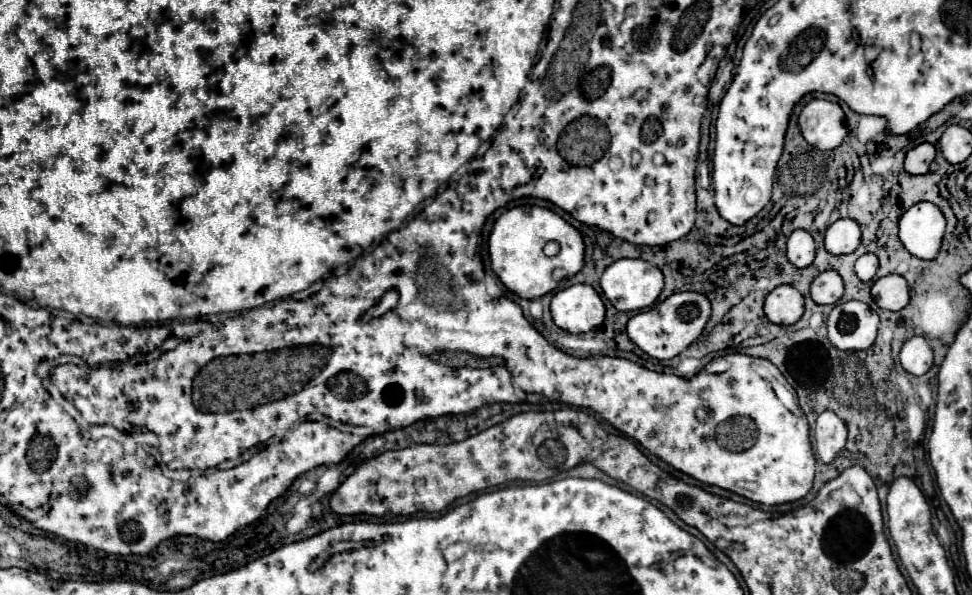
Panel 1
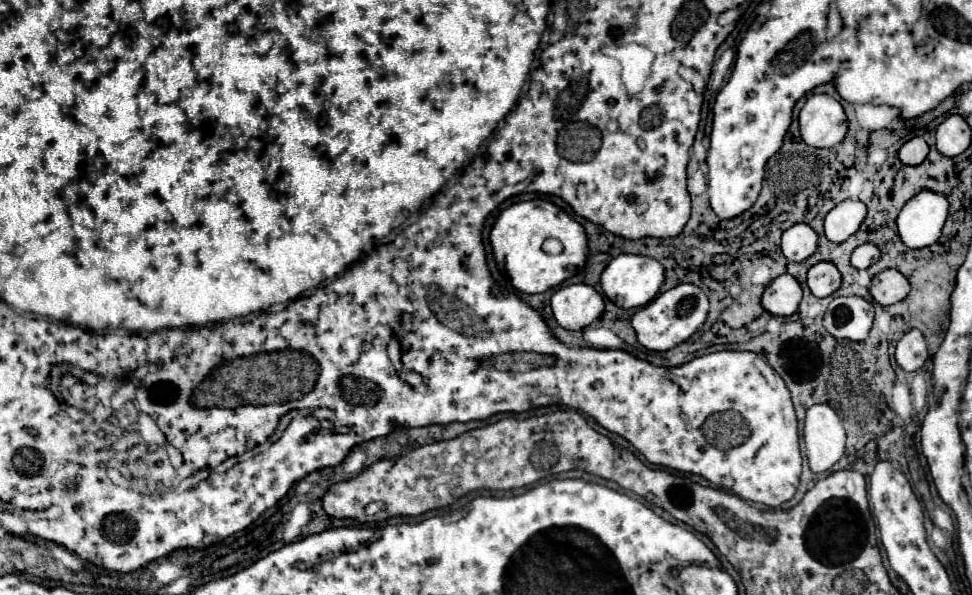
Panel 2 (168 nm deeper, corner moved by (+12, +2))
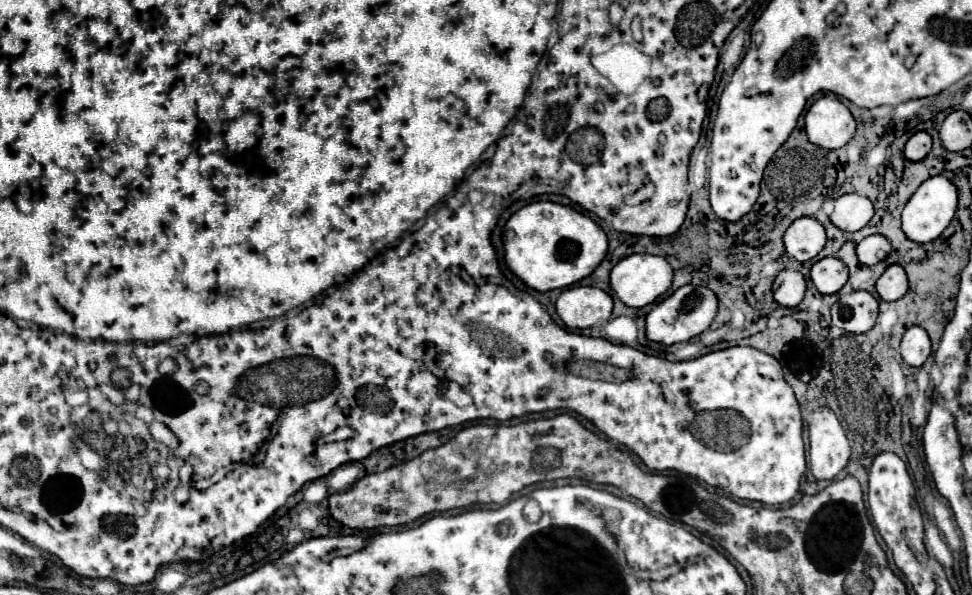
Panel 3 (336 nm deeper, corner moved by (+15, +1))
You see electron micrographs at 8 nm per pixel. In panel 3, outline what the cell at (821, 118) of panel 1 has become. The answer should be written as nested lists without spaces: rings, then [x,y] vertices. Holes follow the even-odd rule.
[[[834,96],[818,98],[804,116],[808,140],[820,148],[834,150],[850,142],[856,122],[850,110]]]

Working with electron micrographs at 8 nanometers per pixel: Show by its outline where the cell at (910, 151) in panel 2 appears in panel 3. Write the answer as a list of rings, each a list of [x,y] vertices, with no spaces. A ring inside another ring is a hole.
[[[916,132],[904,146],[904,158],[918,162],[924,160],[932,148],[932,138],[926,132]]]

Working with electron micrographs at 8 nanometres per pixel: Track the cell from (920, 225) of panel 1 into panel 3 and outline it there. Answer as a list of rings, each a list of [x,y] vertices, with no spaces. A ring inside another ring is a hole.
[[[932,176],[926,182],[920,184],[920,188],[914,192],[914,196],[908,200],[908,204],[902,210],[902,230],[904,234],[918,242],[918,244],[928,244],[932,240],[936,240],[942,230],[950,224],[954,212],[956,212],[956,186],[952,186],[952,182],[948,182],[944,176]]]

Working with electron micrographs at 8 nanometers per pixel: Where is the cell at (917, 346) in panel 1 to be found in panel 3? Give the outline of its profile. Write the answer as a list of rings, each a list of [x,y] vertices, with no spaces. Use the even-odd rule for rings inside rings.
[[[912,326],[906,330],[900,342],[900,356],[908,366],[922,366],[932,352],[930,338],[924,328]]]

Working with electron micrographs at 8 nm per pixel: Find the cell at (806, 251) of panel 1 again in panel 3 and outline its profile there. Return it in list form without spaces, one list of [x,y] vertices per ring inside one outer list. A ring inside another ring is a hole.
[[[798,218],[784,232],[786,252],[798,262],[814,258],[824,248],[824,244],[826,244],[824,228],[814,218]]]

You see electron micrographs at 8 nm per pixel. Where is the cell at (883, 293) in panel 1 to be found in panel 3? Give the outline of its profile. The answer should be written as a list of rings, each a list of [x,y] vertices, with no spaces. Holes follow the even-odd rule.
[[[892,264],[892,266],[888,266],[886,272],[878,278],[876,290],[878,290],[878,294],[880,294],[882,300],[894,302],[894,300],[900,300],[900,298],[906,294],[904,284],[906,284],[906,290],[908,290],[908,278],[904,276],[904,268],[898,266],[898,264]]]

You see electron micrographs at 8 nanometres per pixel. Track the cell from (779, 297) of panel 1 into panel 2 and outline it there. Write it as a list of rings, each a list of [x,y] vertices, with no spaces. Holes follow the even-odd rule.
[[[783,273],[765,287],[761,303],[765,311],[773,315],[793,315],[799,307],[801,297],[803,297],[803,289],[799,281],[793,275]]]

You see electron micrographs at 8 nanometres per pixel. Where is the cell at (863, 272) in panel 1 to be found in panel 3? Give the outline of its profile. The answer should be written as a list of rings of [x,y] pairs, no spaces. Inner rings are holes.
[[[880,234],[864,238],[856,248],[856,256],[858,256],[860,264],[864,264],[864,266],[874,266],[874,264],[882,262],[888,254],[890,254],[890,244]]]

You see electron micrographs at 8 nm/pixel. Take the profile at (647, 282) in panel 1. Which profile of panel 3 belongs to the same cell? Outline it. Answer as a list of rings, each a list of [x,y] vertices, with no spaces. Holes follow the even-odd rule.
[[[632,254],[610,272],[610,288],[630,308],[642,308],[662,296],[672,284],[672,268],[662,256]]]

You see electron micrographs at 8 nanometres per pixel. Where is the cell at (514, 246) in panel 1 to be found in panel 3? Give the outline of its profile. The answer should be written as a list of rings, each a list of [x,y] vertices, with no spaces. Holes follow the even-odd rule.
[[[556,202],[522,206],[506,222],[502,242],[508,270],[538,292],[568,288],[584,276],[590,276],[608,248],[606,234],[590,216]]]

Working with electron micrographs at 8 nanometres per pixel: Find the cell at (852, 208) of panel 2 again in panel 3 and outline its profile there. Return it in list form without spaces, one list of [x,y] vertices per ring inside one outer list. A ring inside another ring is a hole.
[[[844,194],[836,198],[836,208],[830,216],[830,222],[844,232],[856,232],[870,222],[872,214],[872,202],[866,196]]]

